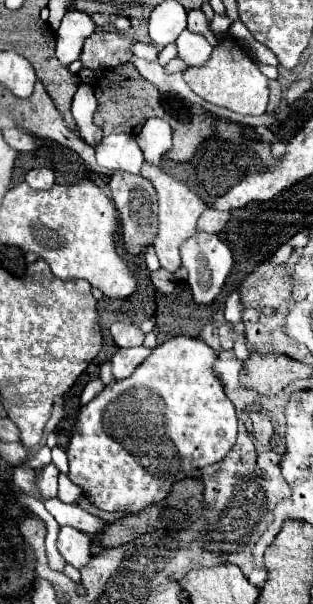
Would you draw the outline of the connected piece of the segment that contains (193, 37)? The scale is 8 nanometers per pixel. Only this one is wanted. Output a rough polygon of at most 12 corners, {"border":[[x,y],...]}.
{"border":[[183,30],[177,38],[179,58],[201,66],[211,58],[203,34]]}

